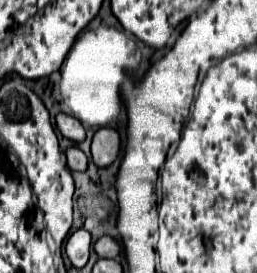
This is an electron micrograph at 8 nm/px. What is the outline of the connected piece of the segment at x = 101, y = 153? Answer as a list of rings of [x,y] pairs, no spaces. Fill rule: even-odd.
[[[100,128],[92,138],[92,162],[96,166],[110,166],[120,152],[120,136],[112,128]]]

